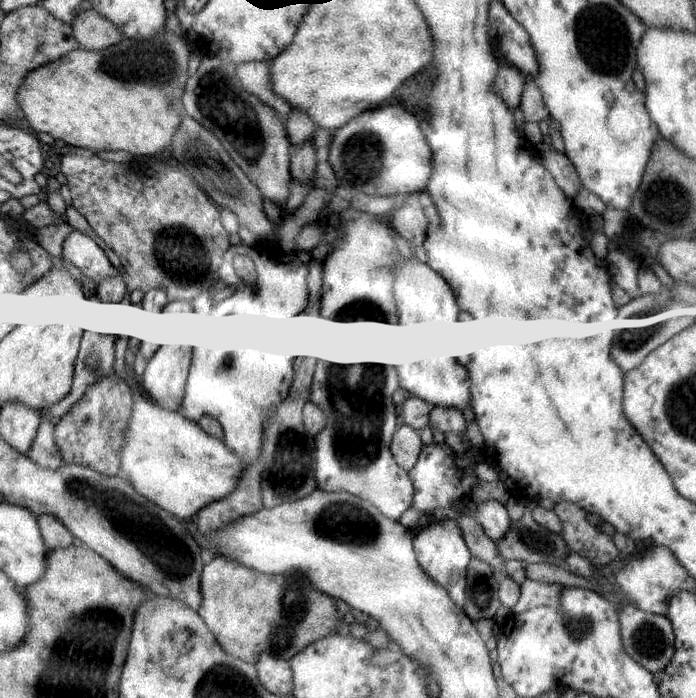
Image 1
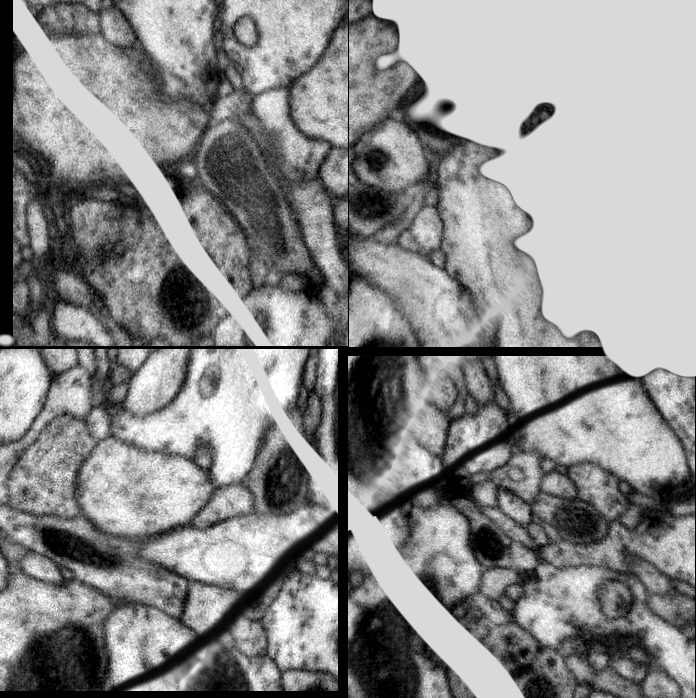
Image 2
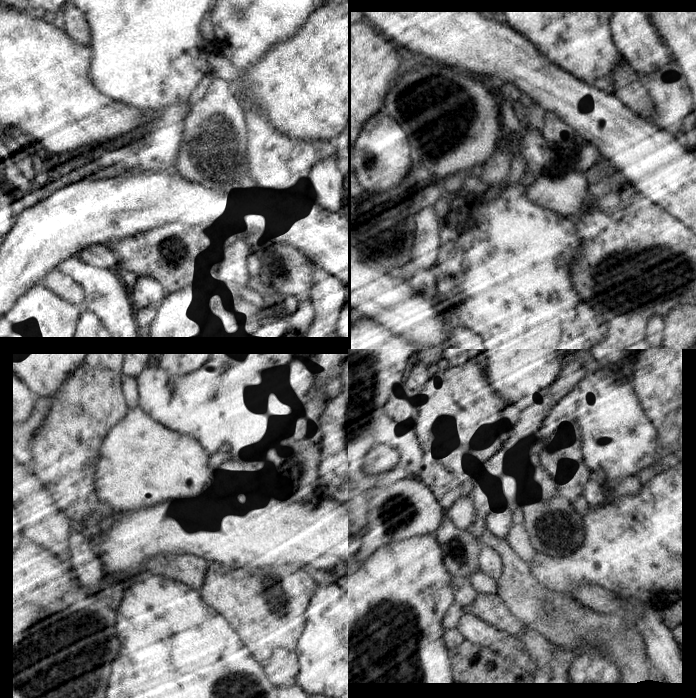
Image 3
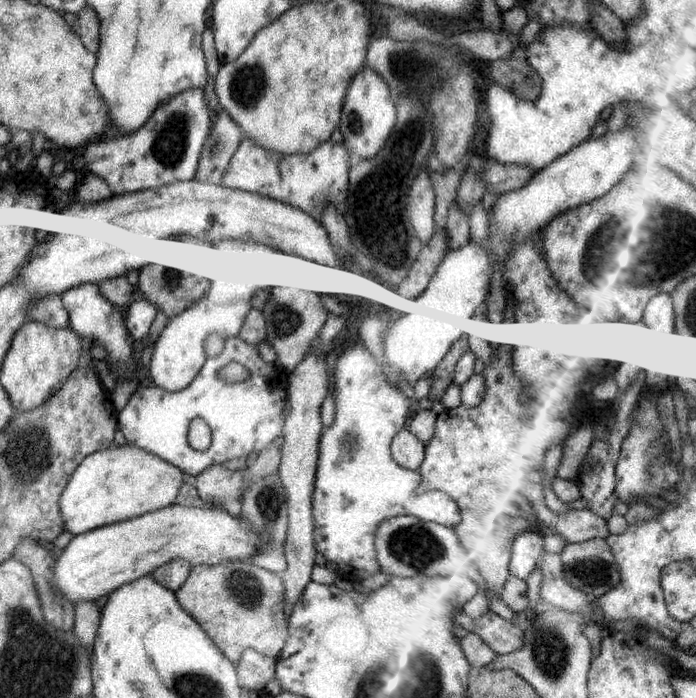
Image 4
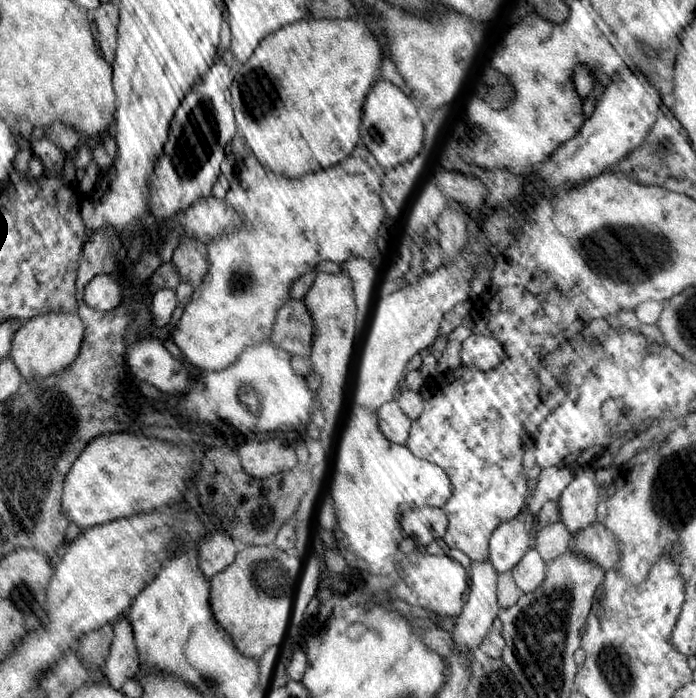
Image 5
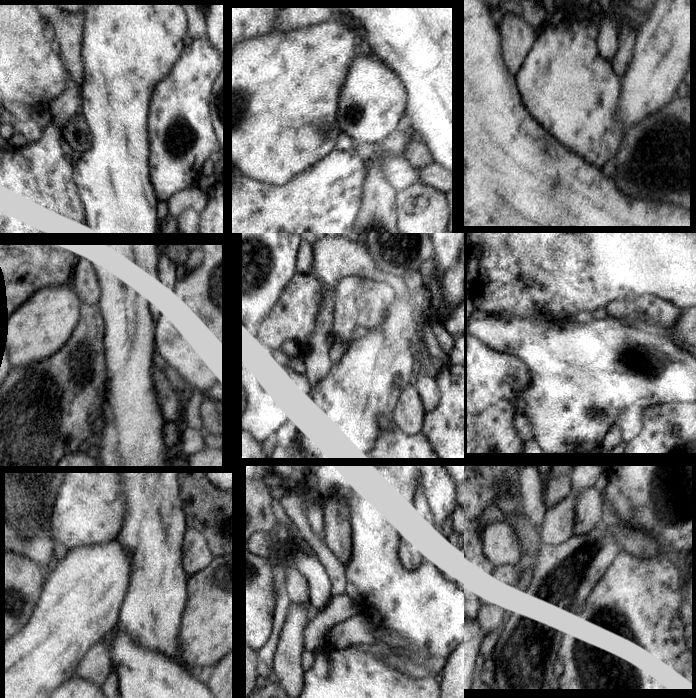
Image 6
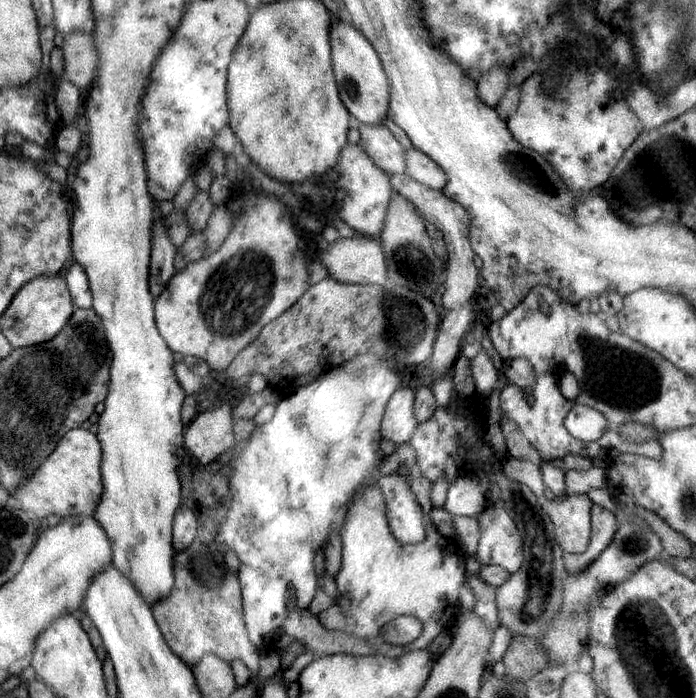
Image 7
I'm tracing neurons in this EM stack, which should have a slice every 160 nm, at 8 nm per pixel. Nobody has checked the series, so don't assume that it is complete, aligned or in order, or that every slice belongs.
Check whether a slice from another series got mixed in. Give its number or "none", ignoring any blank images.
none

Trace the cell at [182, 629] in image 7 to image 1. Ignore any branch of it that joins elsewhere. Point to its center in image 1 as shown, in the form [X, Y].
[252, 613]

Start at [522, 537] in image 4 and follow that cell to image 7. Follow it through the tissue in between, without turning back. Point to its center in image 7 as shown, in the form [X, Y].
[500, 539]

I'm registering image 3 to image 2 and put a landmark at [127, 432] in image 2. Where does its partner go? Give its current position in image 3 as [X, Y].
[157, 397]

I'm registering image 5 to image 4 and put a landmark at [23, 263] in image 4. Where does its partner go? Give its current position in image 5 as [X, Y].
[49, 269]

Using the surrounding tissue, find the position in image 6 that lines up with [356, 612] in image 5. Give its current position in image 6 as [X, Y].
[357, 632]

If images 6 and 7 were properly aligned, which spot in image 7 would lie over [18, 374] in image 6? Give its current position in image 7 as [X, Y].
[24, 362]

